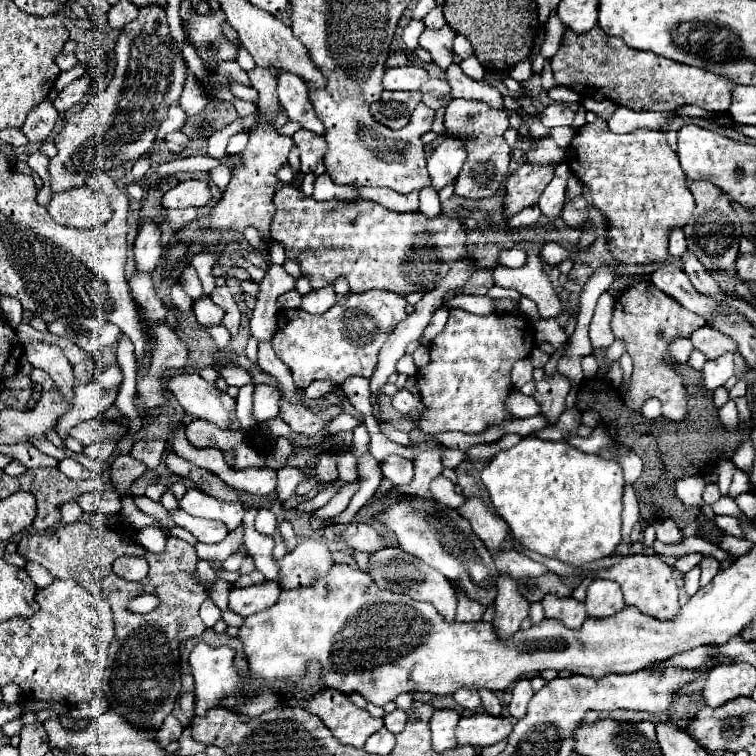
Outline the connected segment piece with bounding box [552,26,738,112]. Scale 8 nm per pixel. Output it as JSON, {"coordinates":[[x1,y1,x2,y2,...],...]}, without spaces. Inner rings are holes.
{"coordinates":[[594,26,588,34,566,30,564,42,552,58,552,72,556,82,572,88,580,96,604,94,608,100,636,112,666,112,684,104,694,104,712,112,728,112,734,86,738,86,738,82,730,82,730,78,720,78,720,74,628,48,622,38,604,34,600,26]]}

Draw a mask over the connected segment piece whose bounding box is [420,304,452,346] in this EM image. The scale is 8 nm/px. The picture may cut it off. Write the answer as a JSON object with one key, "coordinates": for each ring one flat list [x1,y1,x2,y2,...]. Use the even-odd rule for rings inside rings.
{"coordinates":[[446,304,446,306,440,306,440,308,436,310,436,314,432,316,430,324,426,326,426,330,424,330,422,338,420,338,420,344,422,344,422,346,430,346,432,340,436,338,436,334,442,332,442,328,444,328,444,324,446,324,446,318,448,318,448,312,450,312,450,310,452,310,452,308,450,308,448,304]]}

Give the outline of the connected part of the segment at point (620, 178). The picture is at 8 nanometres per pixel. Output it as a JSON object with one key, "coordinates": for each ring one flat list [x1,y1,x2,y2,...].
{"coordinates":[[596,118,592,124,584,124,576,130,570,146,566,148,566,164,572,174,592,192,594,206,606,216,608,222,608,248,622,264,650,264,664,262,668,256,668,232,682,228,694,212,694,198,686,188,686,174,680,168,676,152,666,144,664,132,658,130,634,130,630,134,610,132,606,120]]}

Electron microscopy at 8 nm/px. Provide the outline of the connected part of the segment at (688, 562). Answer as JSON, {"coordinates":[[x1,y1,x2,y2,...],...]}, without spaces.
{"coordinates":[[688,554,688,556,682,556,682,558,678,558,678,560,674,562,674,568,676,568,678,572,686,574,686,572,690,572,694,566,698,566,702,558,704,558,702,554]]}

